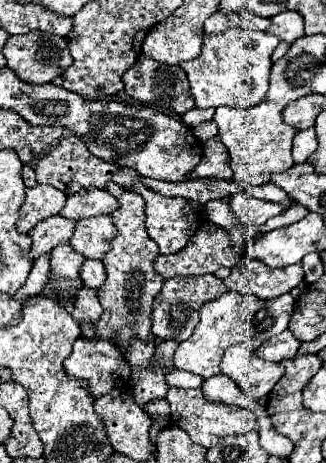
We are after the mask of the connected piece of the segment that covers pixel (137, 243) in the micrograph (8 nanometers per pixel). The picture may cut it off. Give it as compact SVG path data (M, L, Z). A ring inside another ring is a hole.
M124 192L118 196L118 208L110 214L114 226L118 228L116 236L110 242L110 250L104 256L104 266L108 278L98 290L98 300L104 308L100 320L94 324L96 340L110 340L118 346L122 358L128 358L128 348L132 340L156 342L152 334L152 302L154 296L162 290L164 280L154 272L152 260L158 256L156 242L148 236L144 226L144 200L140 194Z

